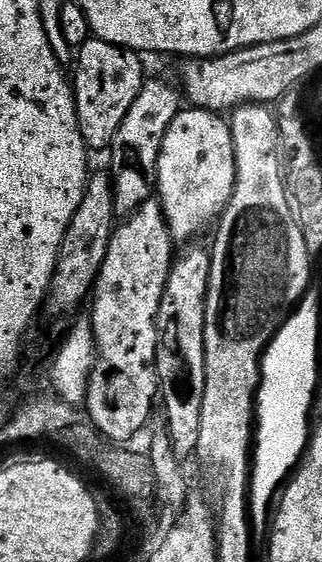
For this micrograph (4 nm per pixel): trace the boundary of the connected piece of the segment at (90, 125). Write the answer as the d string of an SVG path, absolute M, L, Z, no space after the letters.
M93 36L77 47L76 62L77 58L74 74L72 70L72 89L82 139L90 150L109 150L120 124L124 124L124 116L128 116L128 108L136 104L142 83L147 81L148 74L142 71L143 59L135 51Z

